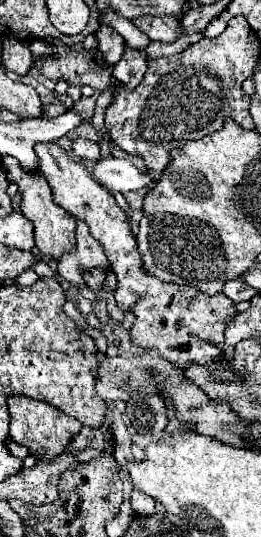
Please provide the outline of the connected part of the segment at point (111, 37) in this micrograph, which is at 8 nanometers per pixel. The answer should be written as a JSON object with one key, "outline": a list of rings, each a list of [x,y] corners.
{"outline":[[[100,22],[96,38],[98,38],[98,48],[100,48],[104,60],[110,64],[116,64],[122,58],[122,42],[124,40],[120,38],[120,34],[114,28],[110,28],[108,24]]]}

